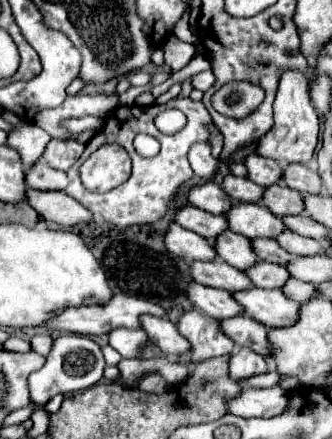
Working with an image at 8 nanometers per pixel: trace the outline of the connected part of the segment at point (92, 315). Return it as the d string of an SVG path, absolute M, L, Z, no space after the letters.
M114 294L110 298L110 302L106 304L94 304L94 306L74 306L74 308L66 308L62 314L52 316L48 322L44 322L40 328L48 330L48 332L74 332L74 334L90 334L90 336L100 336L100 334L108 334L114 328L138 328L138 316L140 314L154 314L154 316L164 316L164 310L158 304L146 302L144 298L134 298L134 296L126 296L126 294Z

